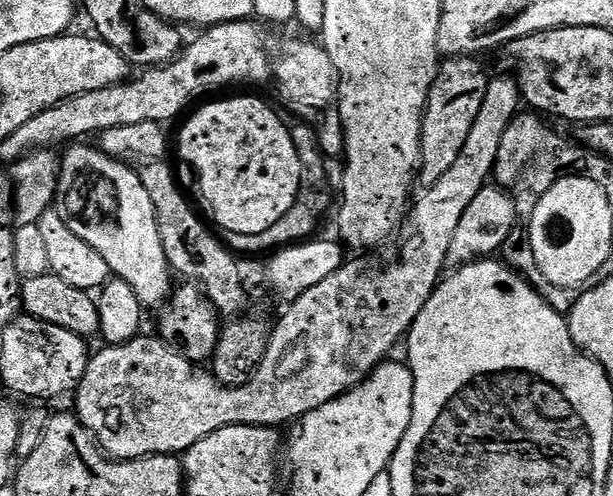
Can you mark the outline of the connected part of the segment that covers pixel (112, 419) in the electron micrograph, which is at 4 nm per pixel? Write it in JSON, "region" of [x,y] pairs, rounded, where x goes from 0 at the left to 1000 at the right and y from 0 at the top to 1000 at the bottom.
{"region":[[[803,157],[791,179],[785,228],[778,228],[778,244],[772,244],[772,260],[765,260],[765,276],[759,282],[759,300],[752,300],[752,317],[746,317],[746,327],[719,355],[719,365],[695,379],[688,387],[692,393],[669,411],[654,452],[657,490],[664,496],[657,506],[657,530],[597,530],[592,522],[579,522],[573,530],[571,524],[561,528],[550,550],[537,550],[530,567],[511,575],[511,583],[491,591],[491,599],[473,605],[467,613],[468,629],[440,669],[432,720],[406,772],[392,780],[365,780],[336,738],[313,732],[251,673],[230,671],[222,683],[197,696],[163,698],[163,708],[144,722],[139,760],[132,760],[129,778],[119,790],[119,829],[129,855],[158,881],[170,917],[184,925],[292,917],[321,897],[328,881],[341,881],[341,873],[374,857],[455,865],[460,853],[480,855],[511,825],[524,825],[524,817],[577,784],[610,740],[636,718],[631,714],[649,692],[653,698],[674,647],[680,647],[680,631],[693,623],[693,607],[700,607],[724,560],[739,470],[746,470],[746,454],[752,454],[752,438],[759,438],[759,421],[765,421],[772,397],[796,375],[811,308],[817,308],[817,276],[824,276],[824,260],[848,224],[845,165],[838,157]]]}

